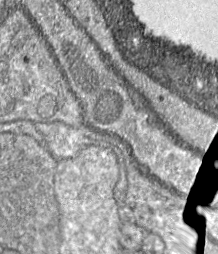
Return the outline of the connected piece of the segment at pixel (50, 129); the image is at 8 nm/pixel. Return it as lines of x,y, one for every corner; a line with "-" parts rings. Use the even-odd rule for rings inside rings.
62,122
34,123
37,131
43,136
45,149
57,161
72,158
77,153
93,144
109,147
109,139
89,138
83,134
83,125
79,128
70,127

